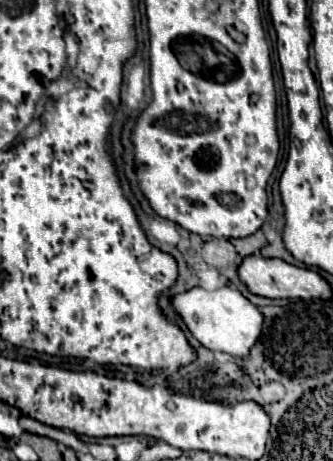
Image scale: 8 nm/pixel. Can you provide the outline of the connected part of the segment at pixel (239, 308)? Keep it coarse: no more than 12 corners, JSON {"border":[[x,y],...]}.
{"border":[[233,286],[173,306],[205,348],[247,358],[265,316]]}

